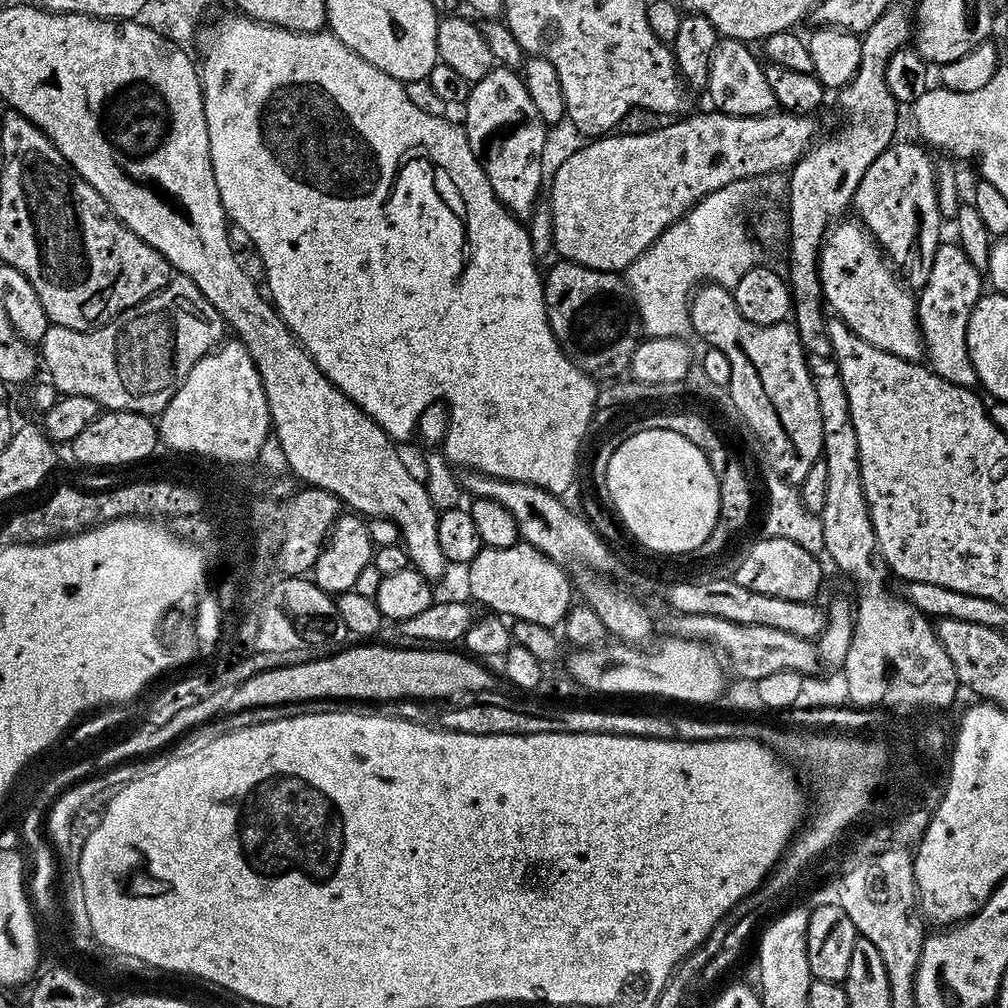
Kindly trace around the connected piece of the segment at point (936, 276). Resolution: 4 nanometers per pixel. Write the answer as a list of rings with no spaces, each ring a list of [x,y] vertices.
[[[942,242],[935,252],[931,277],[917,299],[917,320],[927,363],[936,375],[954,386],[975,389],[978,384],[974,362],[967,348],[967,327],[971,312],[983,295],[982,286],[982,272],[974,268],[961,247],[954,242]]]

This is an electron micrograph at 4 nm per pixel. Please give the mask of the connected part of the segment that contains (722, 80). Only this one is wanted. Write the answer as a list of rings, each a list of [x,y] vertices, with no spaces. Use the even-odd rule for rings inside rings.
[[[729,36],[717,39],[709,62],[706,94],[712,99],[711,107],[732,117],[766,116],[777,109],[777,102],[770,84],[766,81],[763,65],[743,40]]]

